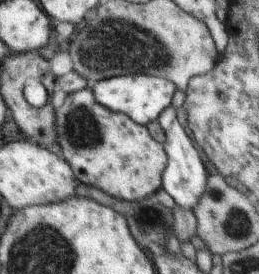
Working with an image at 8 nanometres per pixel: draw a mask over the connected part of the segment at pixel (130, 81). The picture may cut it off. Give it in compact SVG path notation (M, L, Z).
M129 74L102 79L93 85L92 90L97 103L111 111L124 113L135 123L146 126L157 120L163 109L171 103L177 87L160 74Z

